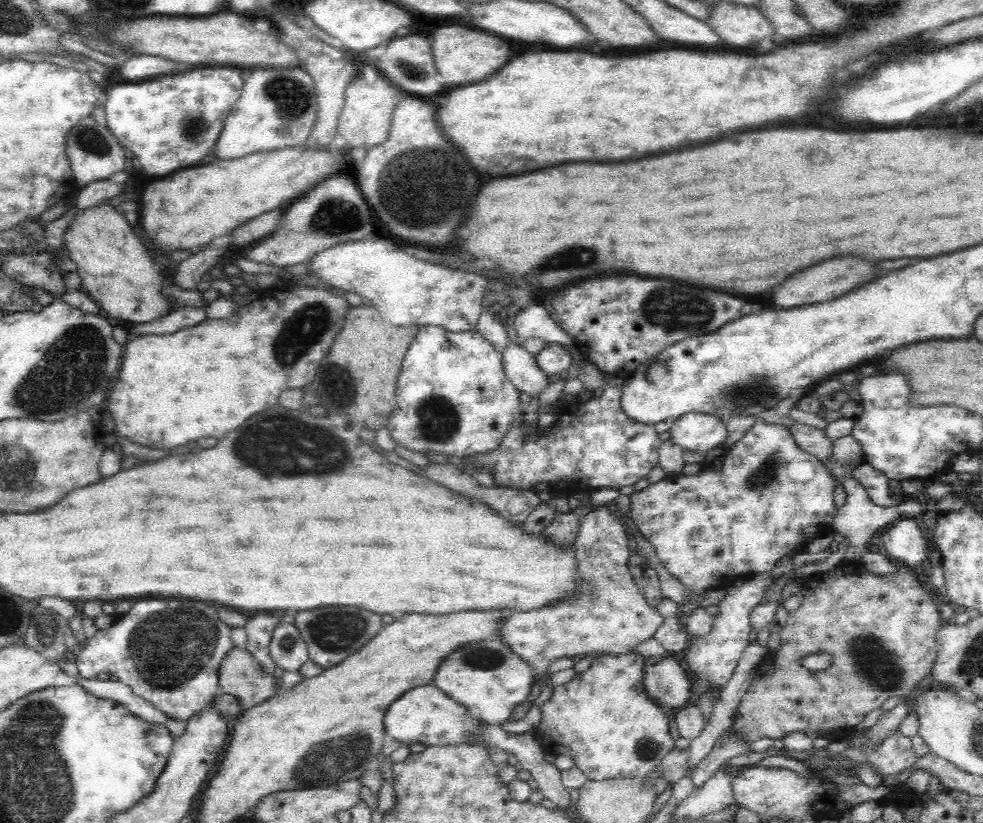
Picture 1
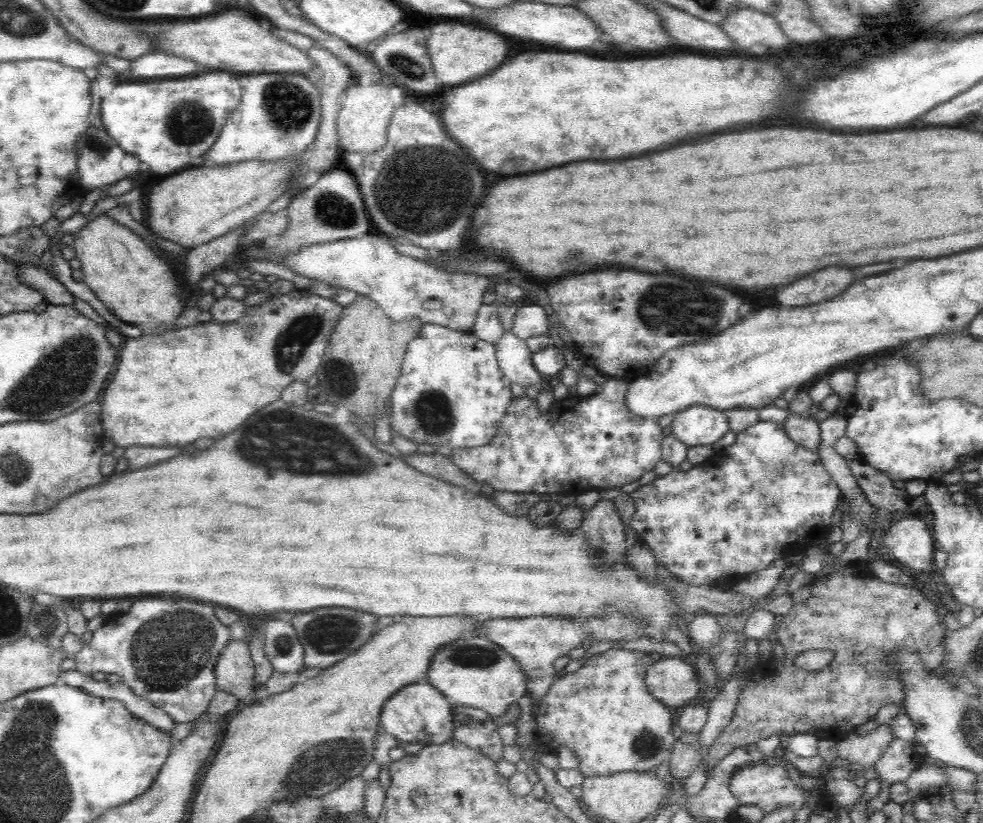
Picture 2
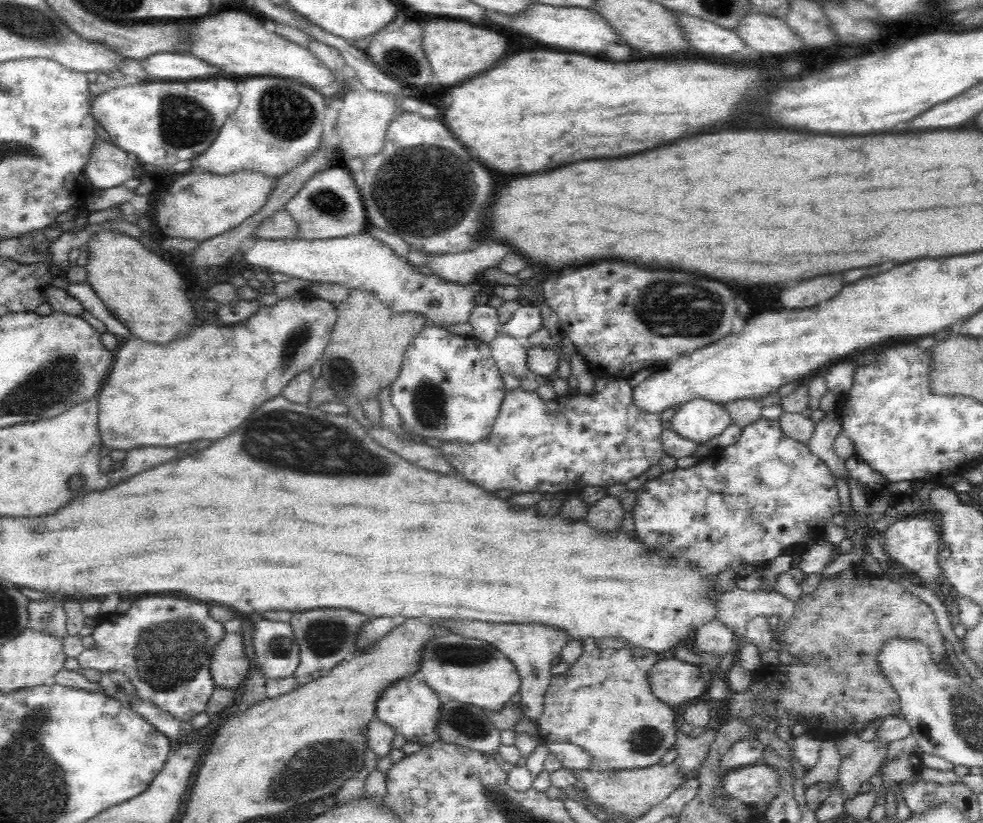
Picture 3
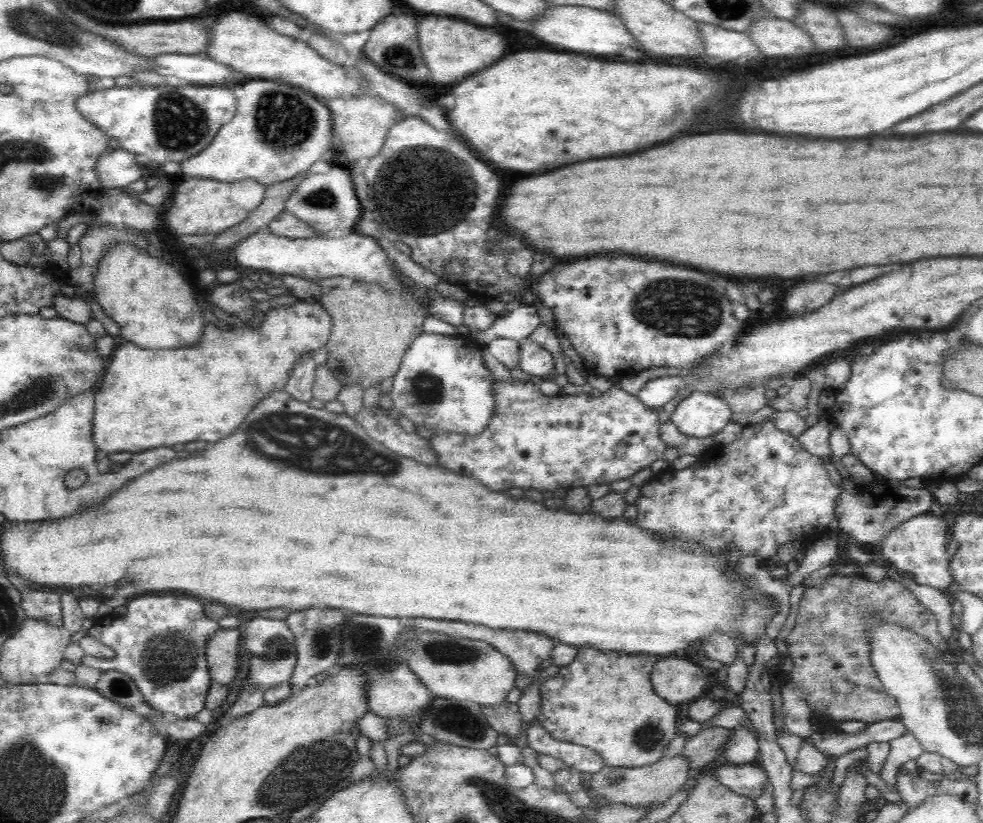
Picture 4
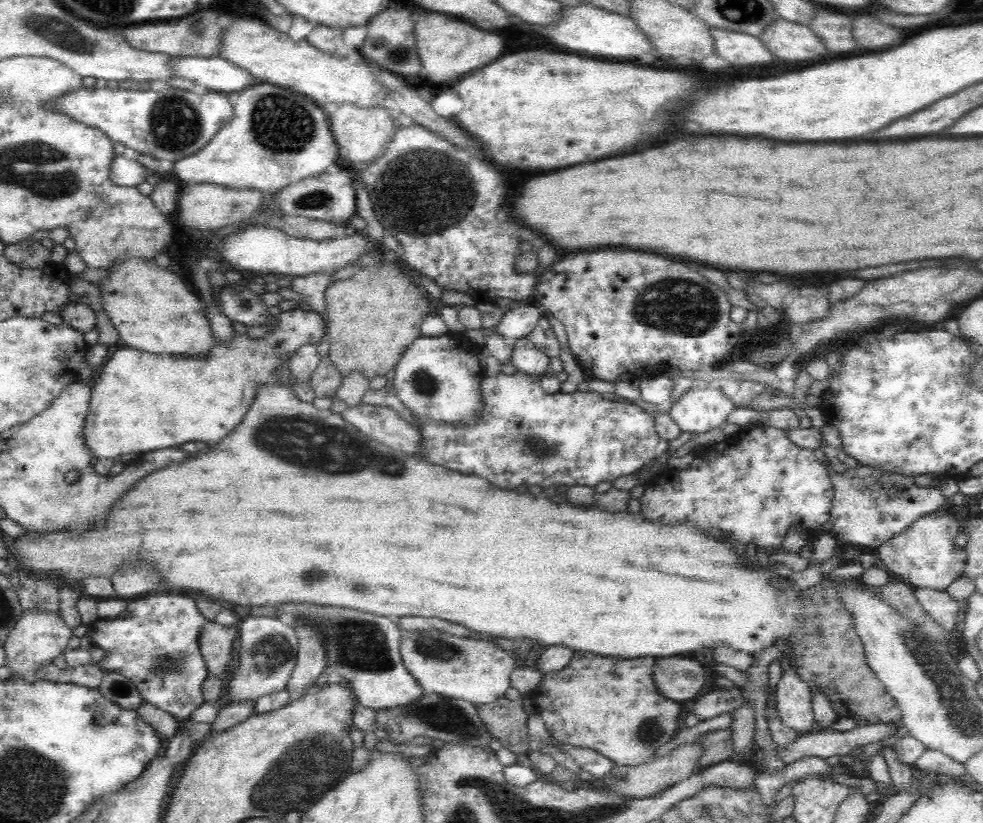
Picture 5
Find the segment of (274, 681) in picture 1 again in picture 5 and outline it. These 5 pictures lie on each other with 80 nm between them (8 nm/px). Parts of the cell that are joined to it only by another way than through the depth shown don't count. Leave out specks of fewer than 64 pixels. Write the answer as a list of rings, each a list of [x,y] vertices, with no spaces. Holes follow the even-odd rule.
[[[212,622],[202,632],[200,650],[210,675],[224,680],[230,673],[228,666],[232,660],[232,650],[238,644],[238,629]]]

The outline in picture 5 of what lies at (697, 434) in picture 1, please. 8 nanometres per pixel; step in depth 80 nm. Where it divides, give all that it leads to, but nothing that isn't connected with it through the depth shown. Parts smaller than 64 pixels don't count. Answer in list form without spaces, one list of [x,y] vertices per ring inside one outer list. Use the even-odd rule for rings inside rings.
[[[714,385],[705,389],[689,389],[670,407],[669,415],[682,433],[704,434],[722,428],[734,410],[732,401]]]

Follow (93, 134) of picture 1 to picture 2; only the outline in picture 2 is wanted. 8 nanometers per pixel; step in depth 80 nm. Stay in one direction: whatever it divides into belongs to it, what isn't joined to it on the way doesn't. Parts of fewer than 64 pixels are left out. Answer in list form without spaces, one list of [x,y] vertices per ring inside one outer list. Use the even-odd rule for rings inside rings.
[[[88,124],[76,140],[76,171],[78,183],[86,191],[101,186],[110,186],[128,174],[120,164],[127,152],[103,127]]]

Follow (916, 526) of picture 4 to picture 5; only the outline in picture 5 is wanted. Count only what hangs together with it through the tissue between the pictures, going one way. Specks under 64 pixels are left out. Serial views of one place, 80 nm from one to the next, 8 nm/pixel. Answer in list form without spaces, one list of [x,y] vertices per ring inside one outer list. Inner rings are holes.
[[[946,510],[935,511],[923,518],[915,520],[900,534],[892,536],[878,547],[880,560],[886,564],[887,571],[892,578],[902,580],[913,588],[931,588],[932,590],[945,591],[955,580],[960,578],[960,570],[964,568],[966,553],[954,545],[954,539],[960,533],[961,522],[951,516]]]

